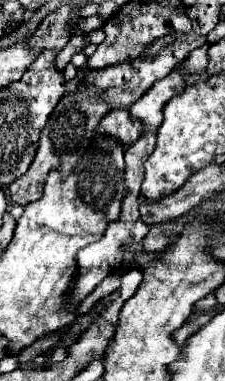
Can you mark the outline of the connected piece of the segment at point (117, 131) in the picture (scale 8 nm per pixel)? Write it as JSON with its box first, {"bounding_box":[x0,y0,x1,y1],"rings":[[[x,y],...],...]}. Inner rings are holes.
{"bounding_box":[93,110,141,148],"rings":[[[113,110],[97,126],[93,140],[97,136],[107,136],[107,138],[115,138],[117,142],[121,142],[127,148],[131,142],[135,142],[139,138],[139,134],[141,134],[141,122],[139,120],[135,120],[135,122],[129,120],[127,110]]]}

